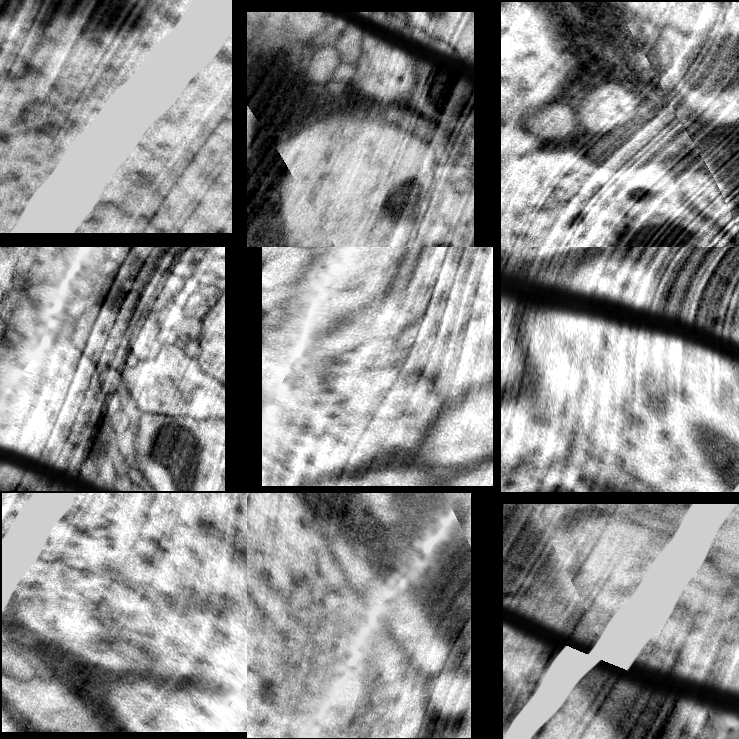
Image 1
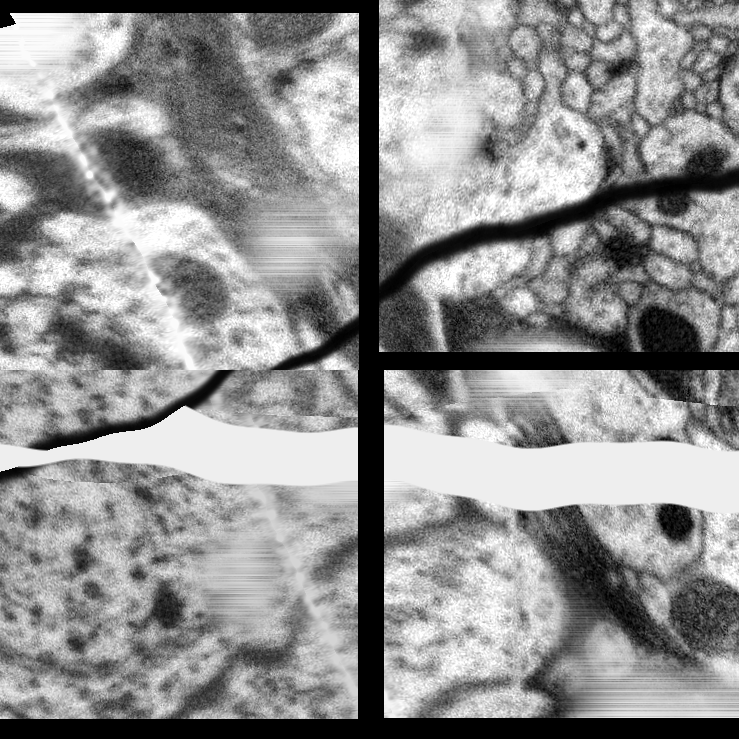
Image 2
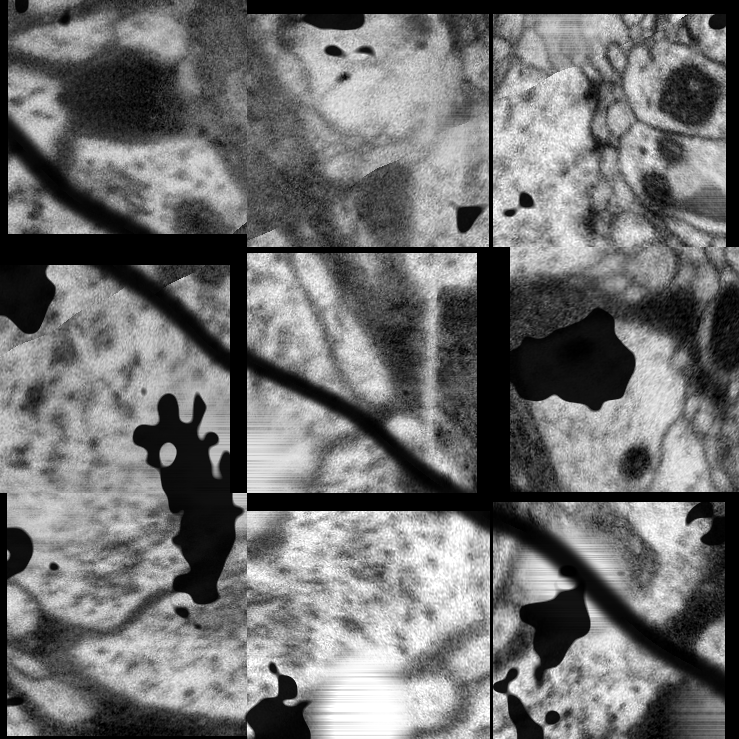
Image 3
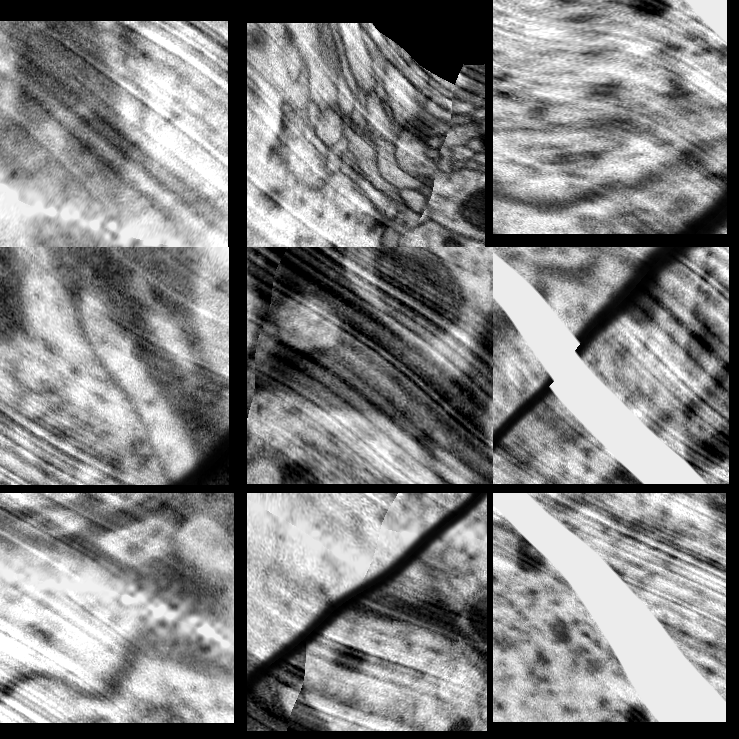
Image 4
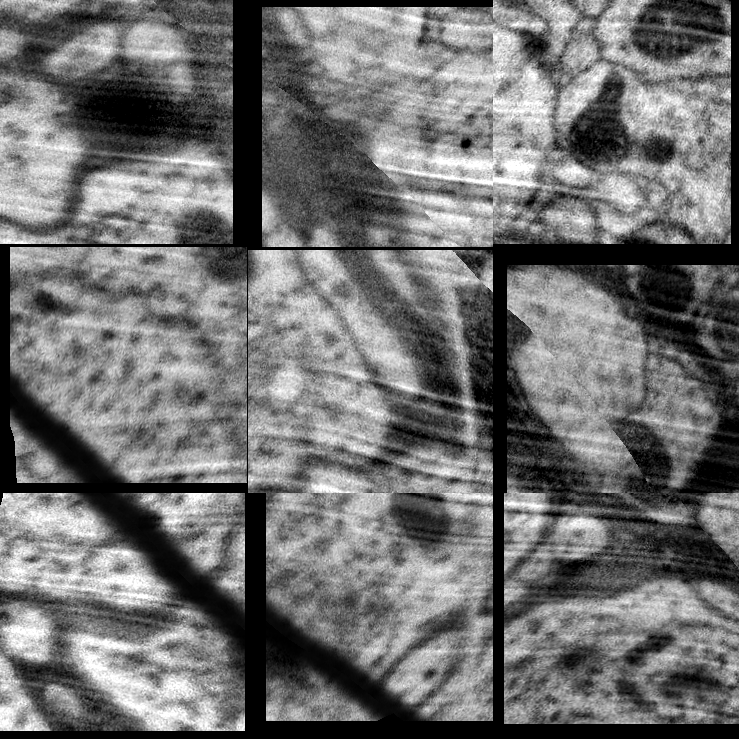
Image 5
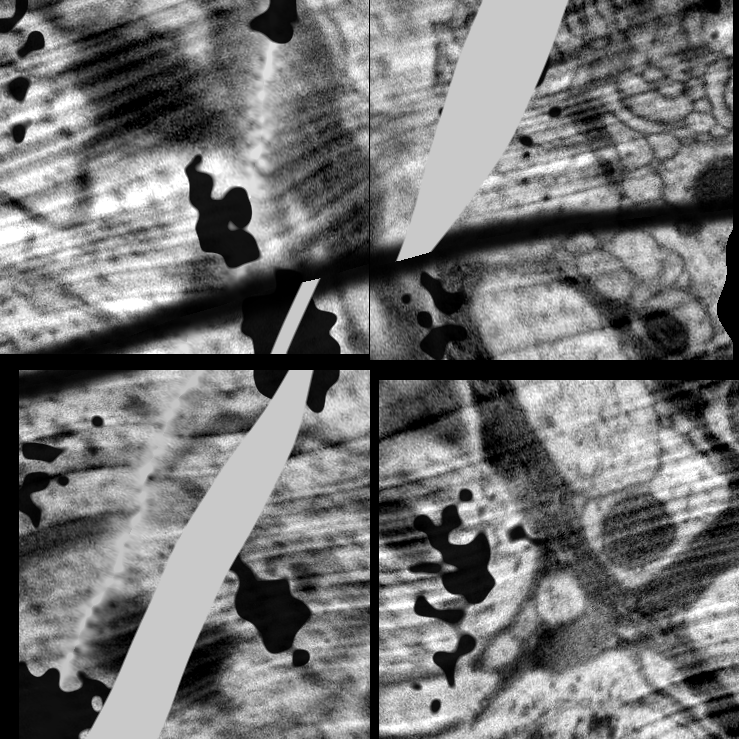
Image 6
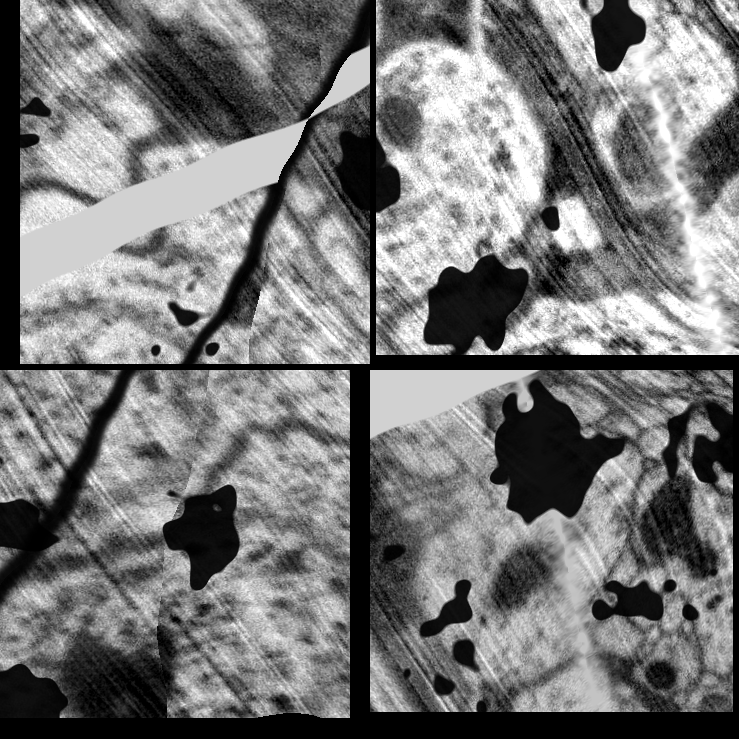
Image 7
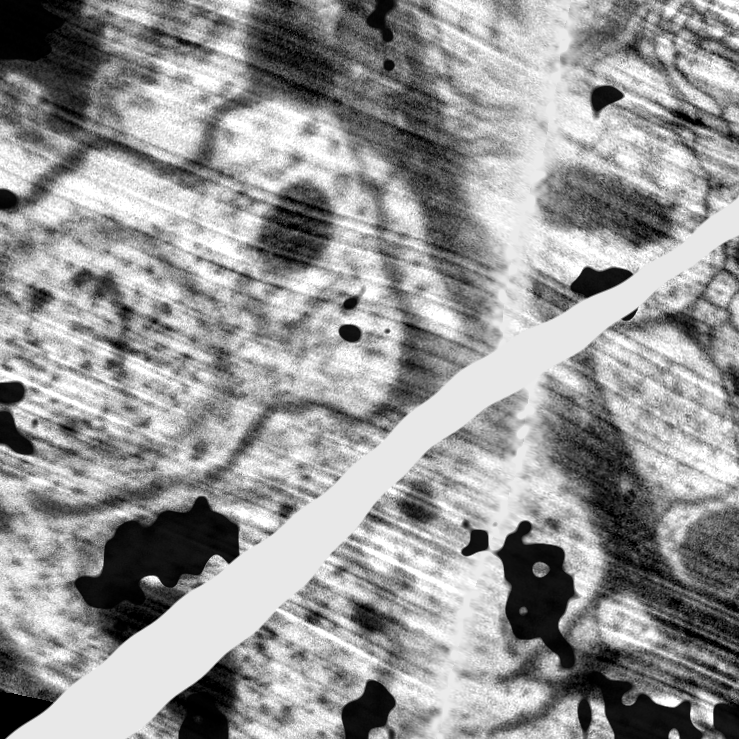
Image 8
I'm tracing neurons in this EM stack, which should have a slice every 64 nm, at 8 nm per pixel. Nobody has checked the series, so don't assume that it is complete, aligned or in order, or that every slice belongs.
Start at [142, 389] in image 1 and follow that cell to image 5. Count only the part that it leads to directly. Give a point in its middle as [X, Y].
[674, 32]

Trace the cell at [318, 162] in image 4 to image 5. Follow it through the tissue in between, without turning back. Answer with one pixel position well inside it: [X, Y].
[472, 31]

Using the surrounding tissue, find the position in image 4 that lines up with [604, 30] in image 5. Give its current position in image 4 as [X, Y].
[439, 199]

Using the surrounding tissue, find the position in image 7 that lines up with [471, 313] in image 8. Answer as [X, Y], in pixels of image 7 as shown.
[427, 707]

